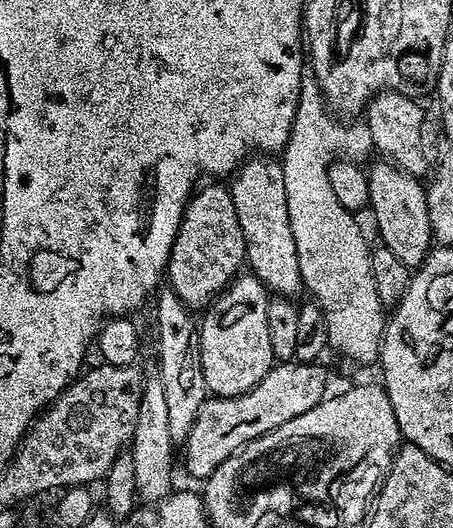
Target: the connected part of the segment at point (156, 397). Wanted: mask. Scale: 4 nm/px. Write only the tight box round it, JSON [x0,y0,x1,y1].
[128,377,176,503]

